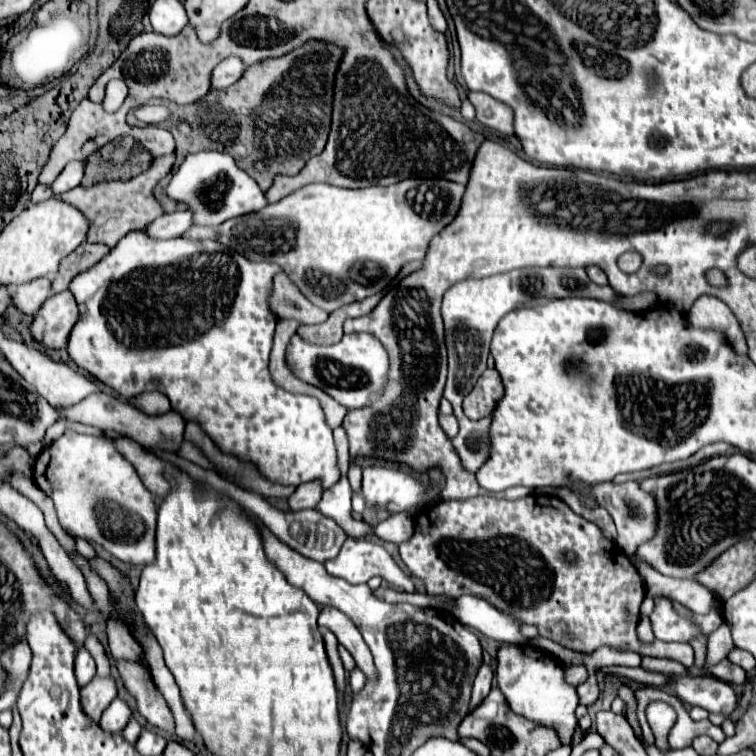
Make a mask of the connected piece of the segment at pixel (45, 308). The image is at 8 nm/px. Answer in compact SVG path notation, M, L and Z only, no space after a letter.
M65 290L47 298L31 322L31 336L35 342L49 350L61 350L67 346L69 330L77 322L77 304Z

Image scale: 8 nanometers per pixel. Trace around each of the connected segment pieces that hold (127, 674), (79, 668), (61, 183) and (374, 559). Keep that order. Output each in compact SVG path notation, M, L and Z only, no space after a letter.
M115 660L117 672L127 688L127 692L135 698L137 702L137 712L155 728L173 734L175 732L175 720L173 714L153 682L153 676L149 670L137 662L137 660Z
M81 648L77 650L77 658L75 658L75 676L77 676L77 684L85 686L95 678L95 660L91 658L91 654Z
M71 160L67 166L65 166L65 170L57 176L57 180L51 184L51 190L53 190L53 194L61 194L61 192L65 192L65 190L71 190L71 188L75 188L79 182L81 182L81 178L83 178L83 162L81 160Z
M349 540L341 552L325 562L329 574L345 578L351 584L365 584L373 576L381 576L391 586L403 592L415 592L411 578L393 562L383 546L371 546L371 542Z

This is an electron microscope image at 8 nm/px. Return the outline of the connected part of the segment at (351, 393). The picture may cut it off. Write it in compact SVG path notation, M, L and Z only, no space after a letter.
M295 334L287 344L285 364L299 380L321 388L347 408L363 408L369 404L369 396L373 392L381 394L389 370L385 348L371 334L345 334L341 342L331 346L311 344Z

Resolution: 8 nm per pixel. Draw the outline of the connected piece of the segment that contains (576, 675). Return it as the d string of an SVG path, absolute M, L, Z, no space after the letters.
M565 666L565 678L569 684L579 686L587 678L587 670L583 666Z

